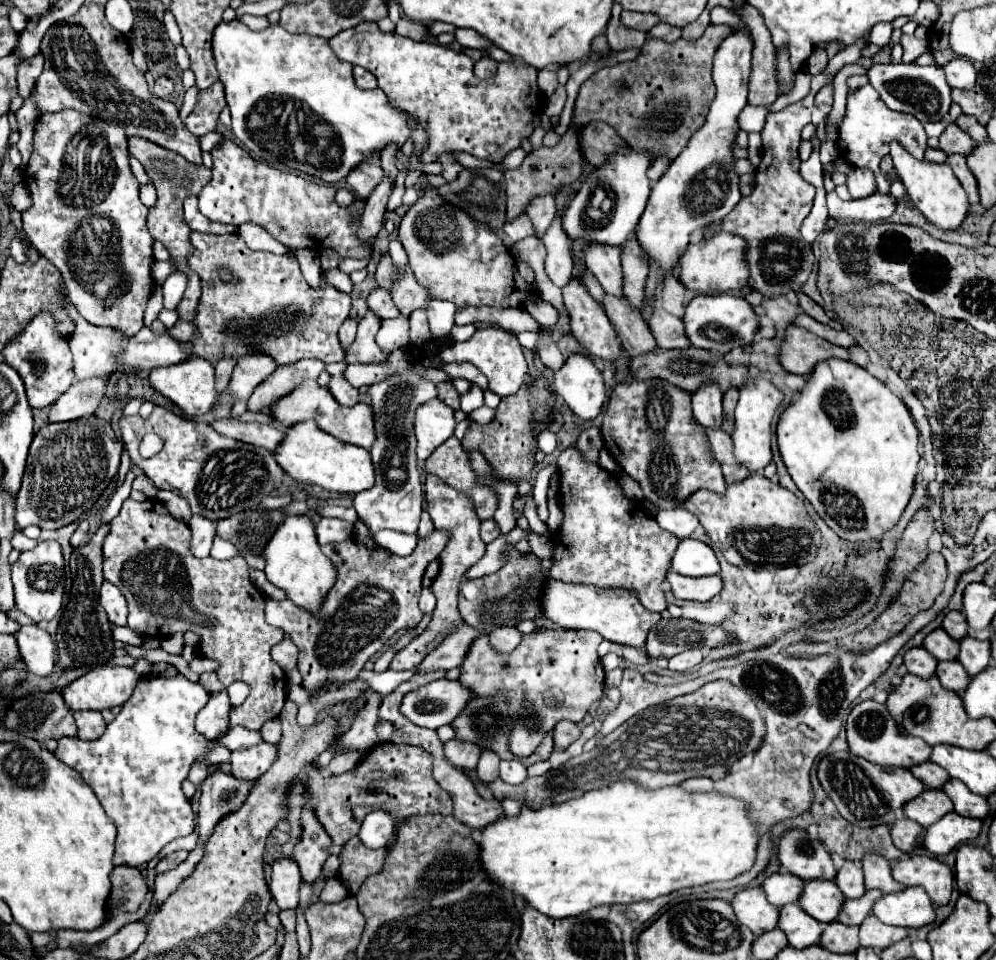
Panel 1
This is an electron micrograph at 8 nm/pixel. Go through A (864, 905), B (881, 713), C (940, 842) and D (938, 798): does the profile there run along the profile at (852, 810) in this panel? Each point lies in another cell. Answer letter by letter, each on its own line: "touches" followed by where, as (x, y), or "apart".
A: apart
B: touches (876, 764)
C: apart
D: touches (910, 799)

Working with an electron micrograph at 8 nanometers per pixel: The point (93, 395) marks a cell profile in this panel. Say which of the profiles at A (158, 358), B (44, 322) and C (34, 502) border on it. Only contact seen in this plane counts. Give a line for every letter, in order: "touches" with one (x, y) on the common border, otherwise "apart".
A: touches (90, 378)
B: touches (62, 394)
C: touches (71, 420)

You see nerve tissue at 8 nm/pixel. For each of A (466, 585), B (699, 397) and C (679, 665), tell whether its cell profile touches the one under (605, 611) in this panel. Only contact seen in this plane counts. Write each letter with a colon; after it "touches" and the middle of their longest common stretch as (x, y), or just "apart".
A: touches (539, 595)
B: apart
C: apart

